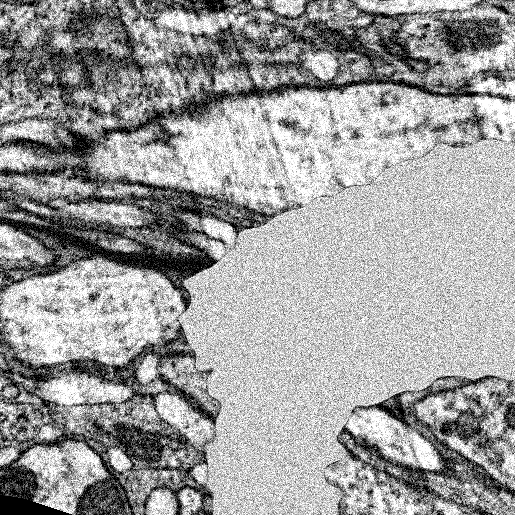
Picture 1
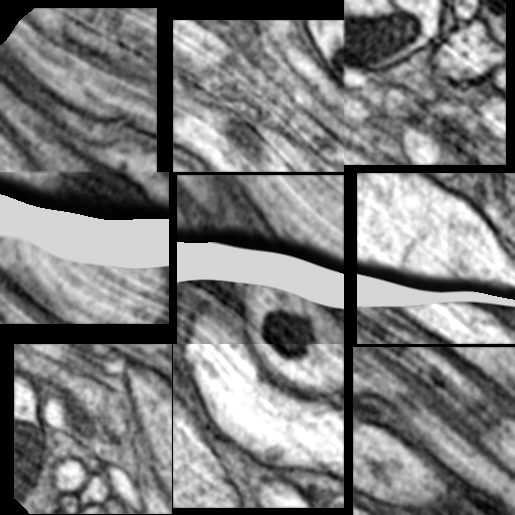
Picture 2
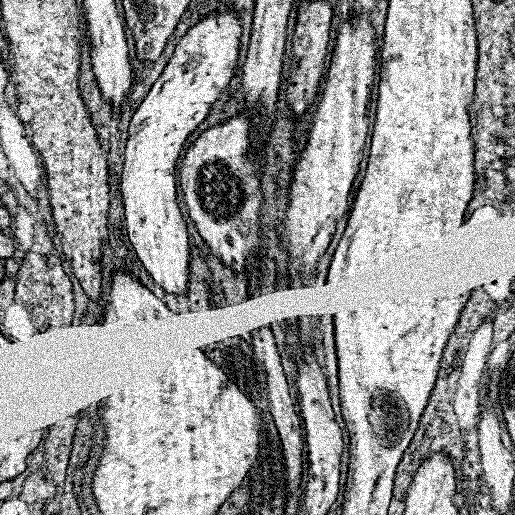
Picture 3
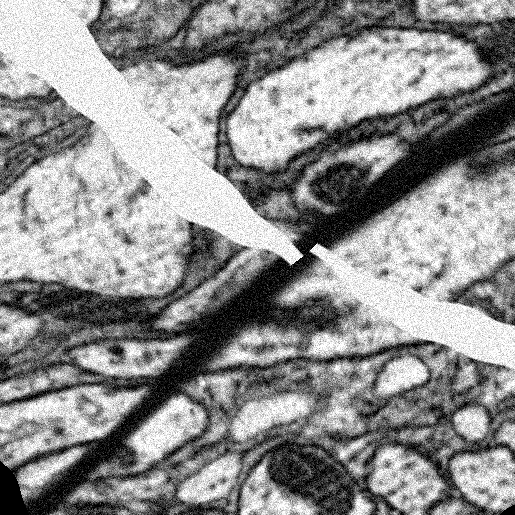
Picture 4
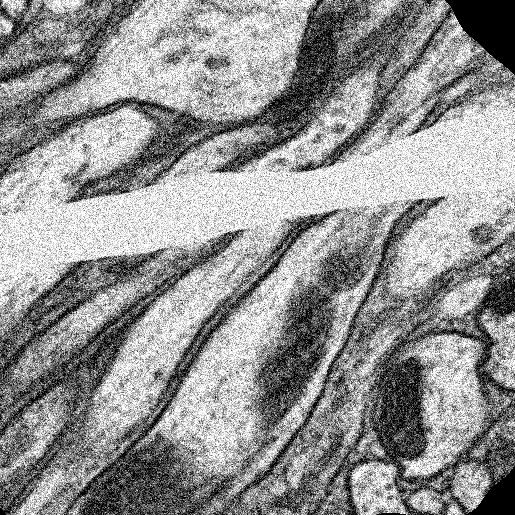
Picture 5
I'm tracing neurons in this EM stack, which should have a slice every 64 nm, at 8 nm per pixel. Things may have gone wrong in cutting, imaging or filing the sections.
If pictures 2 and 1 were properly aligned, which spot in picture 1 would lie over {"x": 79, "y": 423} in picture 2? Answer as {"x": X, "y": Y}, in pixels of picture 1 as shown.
{"x": 145, "y": 450}

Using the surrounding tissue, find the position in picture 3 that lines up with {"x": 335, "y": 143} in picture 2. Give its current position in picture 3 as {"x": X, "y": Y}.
{"x": 456, "y": 360}

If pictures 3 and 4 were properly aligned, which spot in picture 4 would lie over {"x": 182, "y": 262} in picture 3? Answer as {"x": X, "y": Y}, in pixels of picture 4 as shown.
{"x": 257, "y": 153}

